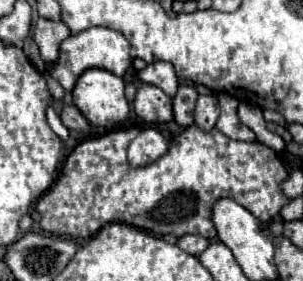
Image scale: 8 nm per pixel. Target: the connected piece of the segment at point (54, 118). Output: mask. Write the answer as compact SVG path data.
M53 99L49 101L49 107L47 107L47 121L49 121L49 125L51 125L51 129L65 141L67 137L69 137L69 129L61 123L61 117L59 117L59 113L55 111L55 105L53 105Z

